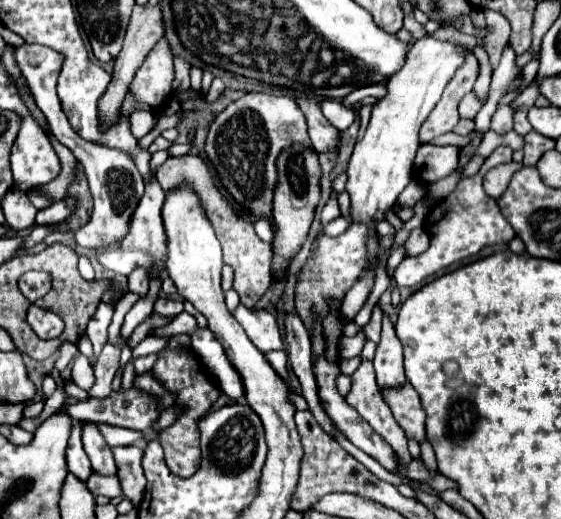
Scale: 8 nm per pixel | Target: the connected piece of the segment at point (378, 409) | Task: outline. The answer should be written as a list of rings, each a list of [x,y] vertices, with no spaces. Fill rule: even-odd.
[[[366,339],[364,349],[360,351],[360,367],[358,367],[358,369],[354,371],[354,375],[352,375],[352,389],[350,389],[348,397],[346,397],[346,401],[362,415],[364,421],[370,423],[372,429],[392,447],[394,455],[398,455],[398,459],[400,459],[400,467],[406,467],[406,465],[410,463],[410,459],[412,459],[410,453],[408,453],[408,449],[406,449],[406,443],[408,443],[408,441],[406,441],[404,431],[402,431],[402,429],[398,427],[398,423],[394,421],[390,407],[384,403],[384,399],[382,399],[382,395],[380,395],[380,389],[378,389],[378,383],[376,383],[376,375],[374,375],[374,367],[372,367],[374,353],[376,353],[376,343],[370,341],[370,339]]]

